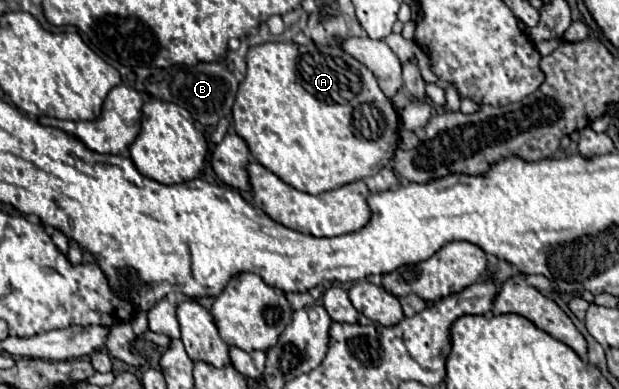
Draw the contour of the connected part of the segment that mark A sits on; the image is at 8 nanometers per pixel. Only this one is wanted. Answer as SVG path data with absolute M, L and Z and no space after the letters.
M265 42L265 44L249 48L249 52L247 52L247 74L245 74L245 80L239 84L237 100L233 104L233 128L247 142L253 158L259 164L263 164L273 174L277 174L289 186L293 186L301 192L309 192L309 194L329 192L329 190L341 188L345 184L351 184L355 180L363 180L363 178L377 174L381 168L389 166L389 162L391 162L391 158L397 150L397 144L399 144L399 114L397 114L393 102L381 92L373 72L367 66L363 66L353 56L349 56L347 52L343 52L339 48L327 48L327 58L323 58L323 54L317 50L317 46L313 46L313 44L299 46L295 42Z

